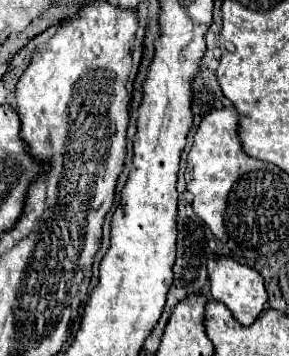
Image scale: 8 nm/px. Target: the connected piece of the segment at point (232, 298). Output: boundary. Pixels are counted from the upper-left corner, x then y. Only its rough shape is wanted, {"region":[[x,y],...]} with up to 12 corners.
{"region":[[209,255],[213,299],[241,325],[267,303],[263,277],[223,255]]}

